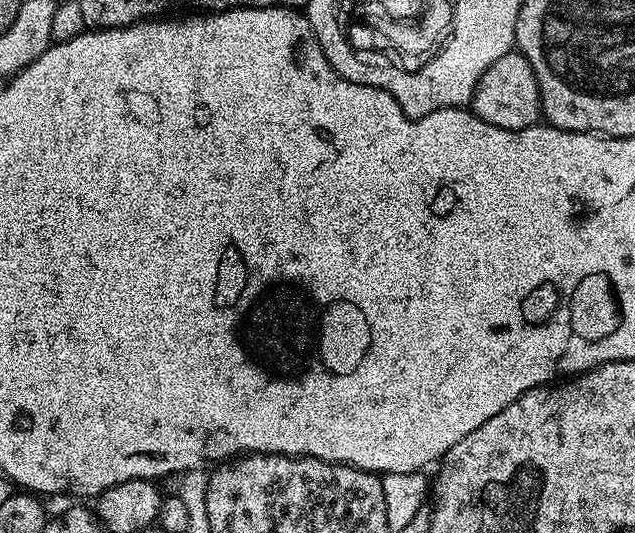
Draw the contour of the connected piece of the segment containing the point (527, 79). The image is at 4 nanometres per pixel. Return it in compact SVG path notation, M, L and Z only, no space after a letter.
M509 51L496 65L492 65L478 79L472 100L472 110L488 125L496 125L500 129L528 129L539 122L542 115L540 89L536 81L536 73L532 73L532 65L522 56L521 51Z

